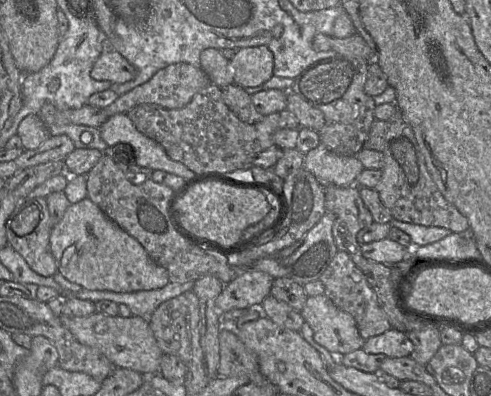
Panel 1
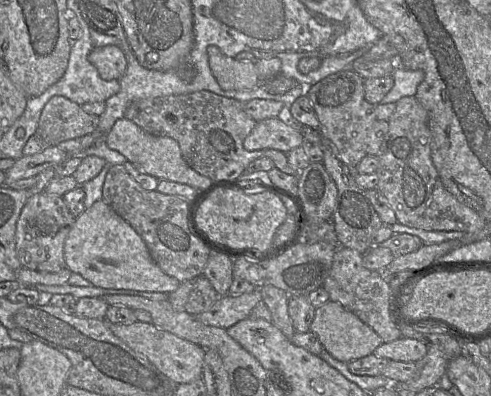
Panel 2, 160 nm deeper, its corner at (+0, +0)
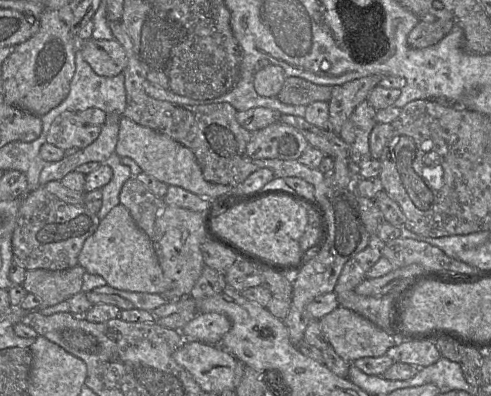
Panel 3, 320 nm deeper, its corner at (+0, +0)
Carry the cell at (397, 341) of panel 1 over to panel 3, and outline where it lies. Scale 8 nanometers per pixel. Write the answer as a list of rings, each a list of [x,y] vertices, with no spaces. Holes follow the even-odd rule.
[[[398,341],[395,346],[387,350],[386,356],[394,362],[422,368],[438,361],[441,354],[432,341]]]

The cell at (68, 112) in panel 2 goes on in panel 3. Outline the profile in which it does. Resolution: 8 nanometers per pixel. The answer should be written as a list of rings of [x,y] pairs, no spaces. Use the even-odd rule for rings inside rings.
[[[65,111],[52,122],[46,135],[48,143],[72,154],[93,143],[99,136],[101,126],[83,121],[75,112]]]

